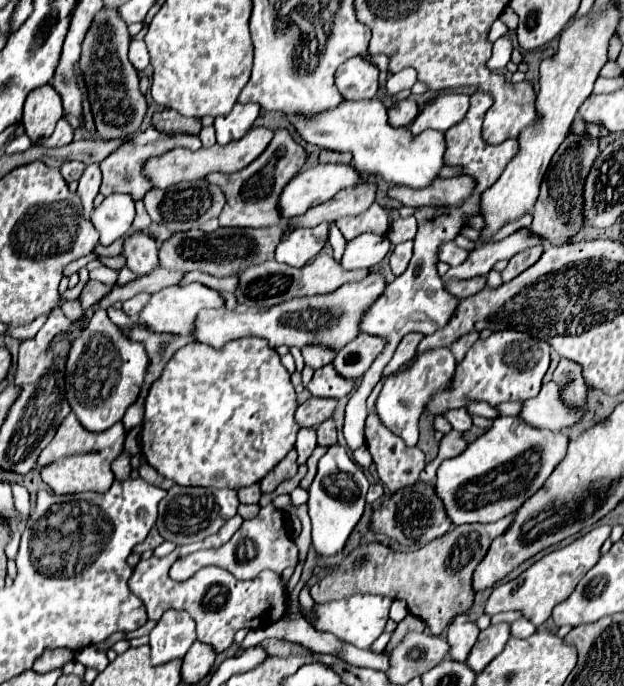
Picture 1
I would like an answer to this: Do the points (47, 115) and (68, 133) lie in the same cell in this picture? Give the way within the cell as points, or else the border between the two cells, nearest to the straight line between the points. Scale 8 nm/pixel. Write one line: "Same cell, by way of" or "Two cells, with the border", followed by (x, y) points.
Two cells, with the border (42, 143), (42, 141), (45, 140), (45, 138), (52, 136), (52, 133), (56, 128), (57, 122), (63, 116)

